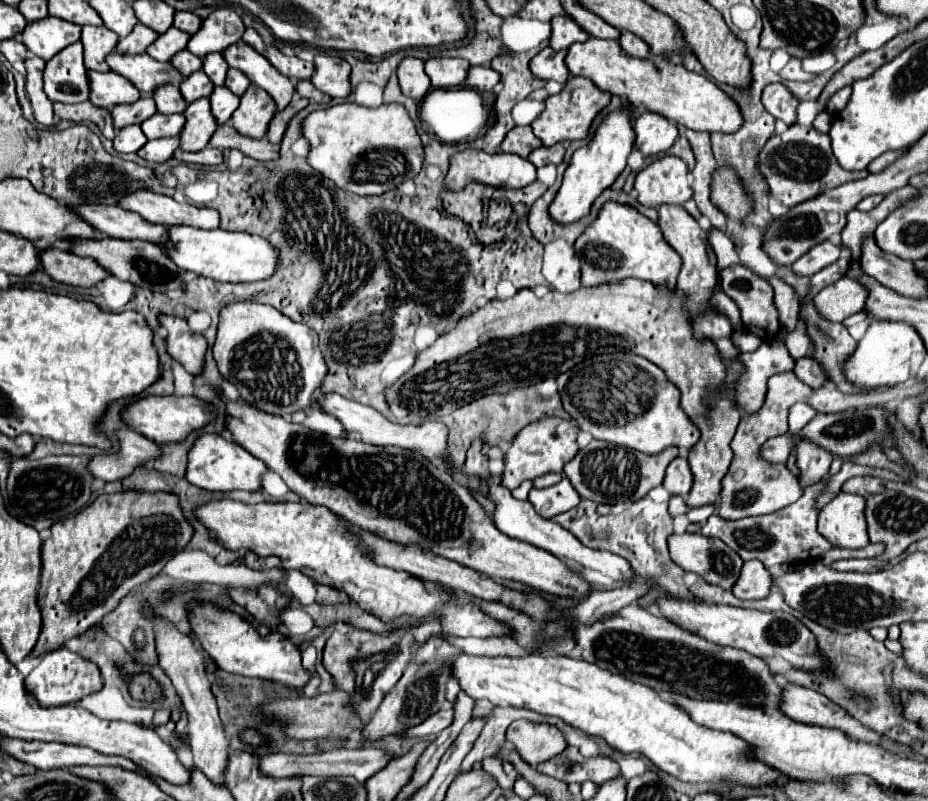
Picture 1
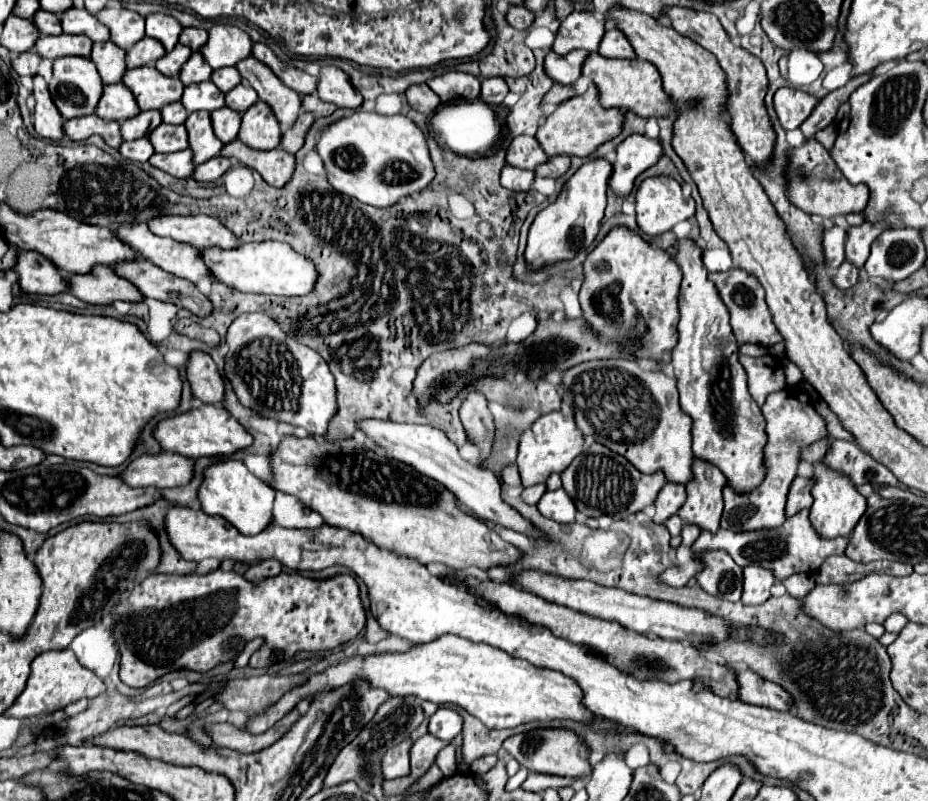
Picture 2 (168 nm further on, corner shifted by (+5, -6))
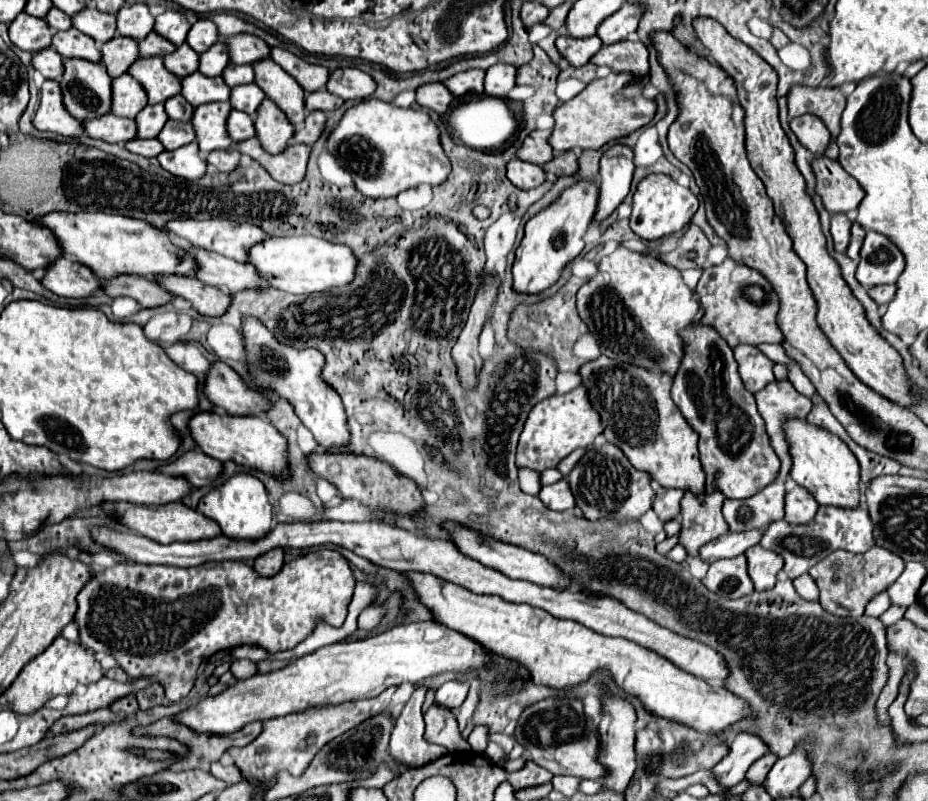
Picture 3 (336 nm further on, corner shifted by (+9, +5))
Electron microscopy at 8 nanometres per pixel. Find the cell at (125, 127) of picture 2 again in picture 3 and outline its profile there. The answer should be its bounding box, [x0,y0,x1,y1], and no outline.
[136,106,168,138]

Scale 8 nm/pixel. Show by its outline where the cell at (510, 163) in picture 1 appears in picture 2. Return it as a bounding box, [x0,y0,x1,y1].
[500,165,534,191]

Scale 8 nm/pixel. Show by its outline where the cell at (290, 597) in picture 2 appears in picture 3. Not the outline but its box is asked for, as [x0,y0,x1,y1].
[74,550,356,702]

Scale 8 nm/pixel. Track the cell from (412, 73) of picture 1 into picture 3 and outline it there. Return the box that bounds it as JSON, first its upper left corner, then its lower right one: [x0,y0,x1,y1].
[416,84,454,114]

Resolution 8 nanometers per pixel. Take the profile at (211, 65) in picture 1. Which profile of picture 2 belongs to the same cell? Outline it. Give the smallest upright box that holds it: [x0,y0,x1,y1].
[210,67,242,91]

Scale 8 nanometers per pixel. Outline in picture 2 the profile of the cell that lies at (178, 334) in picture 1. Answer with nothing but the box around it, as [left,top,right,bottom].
[186,351,224,405]

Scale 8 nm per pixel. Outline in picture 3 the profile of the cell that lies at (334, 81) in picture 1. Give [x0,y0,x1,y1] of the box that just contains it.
[326,68,376,100]

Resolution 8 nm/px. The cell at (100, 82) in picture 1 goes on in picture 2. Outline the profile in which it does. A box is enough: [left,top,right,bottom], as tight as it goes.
[96,83,140,121]

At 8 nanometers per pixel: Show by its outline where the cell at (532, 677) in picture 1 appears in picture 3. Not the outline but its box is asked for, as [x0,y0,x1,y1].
[172,622,490,736]

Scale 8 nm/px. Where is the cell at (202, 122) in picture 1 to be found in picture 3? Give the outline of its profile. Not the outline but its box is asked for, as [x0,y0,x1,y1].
[194,102,232,156]

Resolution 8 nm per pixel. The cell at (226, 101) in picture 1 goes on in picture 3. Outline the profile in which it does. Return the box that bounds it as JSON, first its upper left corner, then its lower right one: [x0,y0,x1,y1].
[228,110,256,142]

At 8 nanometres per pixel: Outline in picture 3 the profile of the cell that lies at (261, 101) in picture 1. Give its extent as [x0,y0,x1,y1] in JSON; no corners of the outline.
[254,98,296,154]

